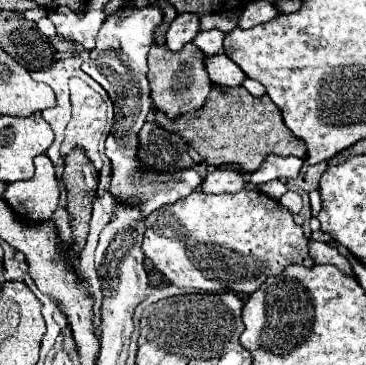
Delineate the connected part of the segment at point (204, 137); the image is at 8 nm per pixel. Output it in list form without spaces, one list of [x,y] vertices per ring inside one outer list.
[[[213,84],[209,98],[197,112],[167,118],[163,112],[155,110],[155,120],[163,128],[181,134],[205,158],[205,162],[215,168],[239,164],[241,170],[255,172],[261,168],[269,154],[299,158],[305,156],[305,144],[301,144],[301,140],[297,140],[297,136],[289,132],[277,104],[267,94],[263,94],[261,98],[251,96],[243,86],[225,88]]]

